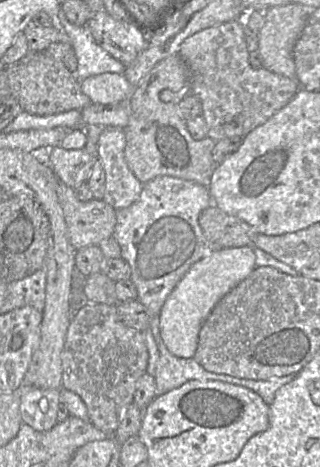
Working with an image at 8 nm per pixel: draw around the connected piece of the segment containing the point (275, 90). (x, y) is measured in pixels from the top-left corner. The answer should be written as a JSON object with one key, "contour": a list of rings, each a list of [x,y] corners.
{"contour":[[[244,20],[225,22],[195,33],[181,43],[178,55],[191,72],[189,89],[202,103],[201,116],[207,127],[206,137],[214,141],[244,138],[285,107],[301,88],[295,78],[264,67],[251,67]]]}

